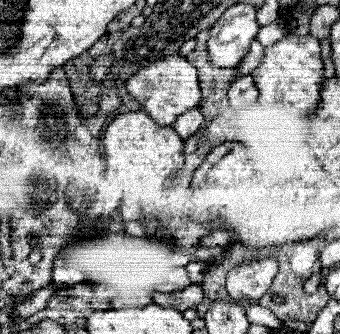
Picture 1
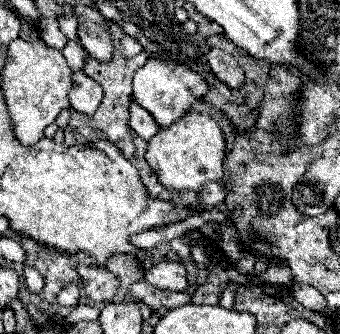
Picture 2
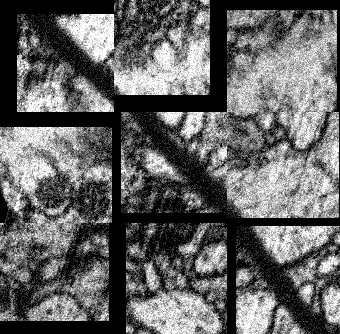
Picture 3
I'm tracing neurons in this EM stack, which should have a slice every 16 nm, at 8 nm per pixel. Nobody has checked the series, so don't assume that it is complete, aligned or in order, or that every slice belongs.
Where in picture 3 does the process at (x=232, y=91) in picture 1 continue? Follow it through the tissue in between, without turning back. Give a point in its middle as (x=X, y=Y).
(x=244, y=109)

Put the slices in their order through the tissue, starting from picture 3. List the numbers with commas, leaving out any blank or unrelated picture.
3, 2, 1

